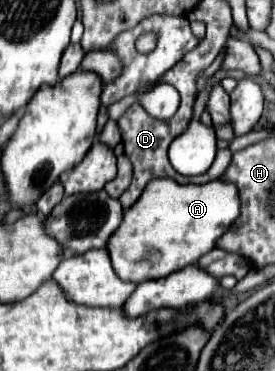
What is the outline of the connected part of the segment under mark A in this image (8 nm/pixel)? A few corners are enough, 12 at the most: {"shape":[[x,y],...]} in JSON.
{"shape":[[225,180],[147,184],[107,242],[129,282],[177,272],[241,214]]}

